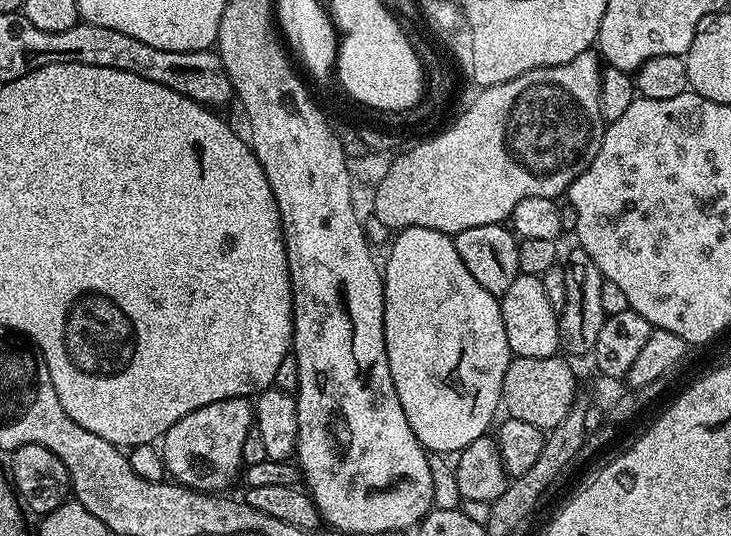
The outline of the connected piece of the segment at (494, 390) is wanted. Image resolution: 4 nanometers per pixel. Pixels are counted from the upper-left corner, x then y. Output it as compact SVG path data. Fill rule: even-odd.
M422 226L401 228L395 233L396 241L388 252L388 261L383 261L382 275L384 278L384 341L386 342L386 358L390 362L390 378L394 378L394 390L398 390L398 402L402 402L402 410L406 410L406 418L410 422L410 430L418 438L418 442L429 453L452 452L459 454L463 448L470 446L478 438L482 438L493 427L497 419L496 407L499 409L504 395L504 379L506 370L513 360L510 342L506 342L506 326L502 326L502 310L498 297L490 294L490 290L482 290L478 286L474 274L466 270L466 262L456 249L455 239L449 233L430 230Z

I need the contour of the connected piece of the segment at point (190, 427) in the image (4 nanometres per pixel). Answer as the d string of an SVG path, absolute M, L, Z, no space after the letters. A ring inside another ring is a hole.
M235 396L229 400L210 402L186 418L178 418L174 426L162 437L162 455L167 475L175 483L200 492L223 493L232 479L242 472L242 442L254 427L254 408L247 399Z

